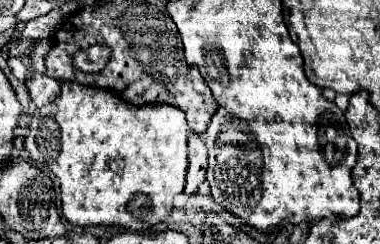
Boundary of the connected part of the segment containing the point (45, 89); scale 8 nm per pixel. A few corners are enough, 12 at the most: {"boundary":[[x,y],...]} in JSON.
{"boundary":[[34,73],[28,93],[36,107],[42,107],[58,95],[58,81]]}

